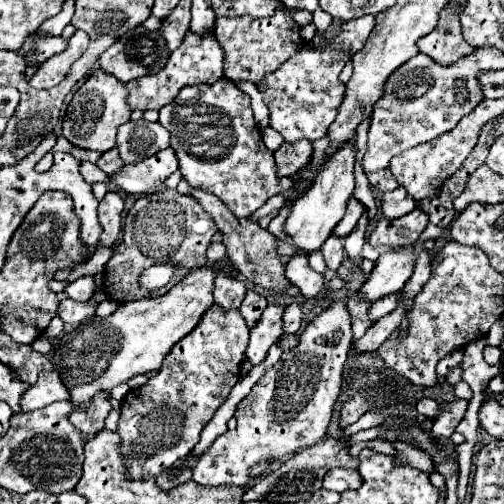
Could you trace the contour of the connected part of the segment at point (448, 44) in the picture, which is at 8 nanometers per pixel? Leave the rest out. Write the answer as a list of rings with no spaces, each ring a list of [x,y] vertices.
[[[448,3],[442,13],[440,21],[434,31],[424,35],[418,41],[420,53],[432,57],[440,65],[448,65],[464,57],[466,53],[472,53],[474,47],[470,47],[460,31],[460,5],[458,3]]]

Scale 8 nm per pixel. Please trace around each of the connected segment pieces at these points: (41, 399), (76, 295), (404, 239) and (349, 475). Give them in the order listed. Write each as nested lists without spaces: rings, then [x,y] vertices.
[[[46,371],[46,373],[40,373],[36,385],[32,385],[32,389],[28,389],[24,393],[22,411],[42,409],[42,407],[46,407],[50,403],[64,401],[64,399],[70,399],[70,391],[60,381],[56,371]]]
[[[80,277],[74,283],[66,285],[64,289],[64,293],[74,301],[88,301],[94,295],[94,291],[96,291],[96,285],[92,277]]]
[[[418,207],[408,213],[406,217],[400,217],[398,221],[378,221],[376,229],[368,237],[368,243],[372,247],[380,245],[414,245],[420,237],[420,233],[426,229],[428,217]]]
[[[332,469],[324,477],[324,487],[330,491],[348,491],[348,489],[360,489],[362,477],[356,469]]]

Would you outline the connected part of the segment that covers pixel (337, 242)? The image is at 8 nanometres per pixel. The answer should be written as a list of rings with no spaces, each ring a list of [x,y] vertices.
[[[334,235],[328,237],[326,245],[322,245],[322,255],[324,255],[326,267],[332,269],[332,271],[336,271],[342,265],[344,257],[346,257],[346,253],[344,253],[344,239],[334,237]]]

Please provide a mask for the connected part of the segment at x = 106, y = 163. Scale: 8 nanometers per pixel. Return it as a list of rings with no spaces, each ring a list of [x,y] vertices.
[[[114,147],[114,149],[110,149],[108,153],[102,153],[102,157],[98,159],[98,163],[96,163],[108,177],[112,177],[112,175],[116,175],[116,173],[120,173],[120,169],[124,167],[124,161],[120,159],[120,155],[118,155],[118,149]]]

